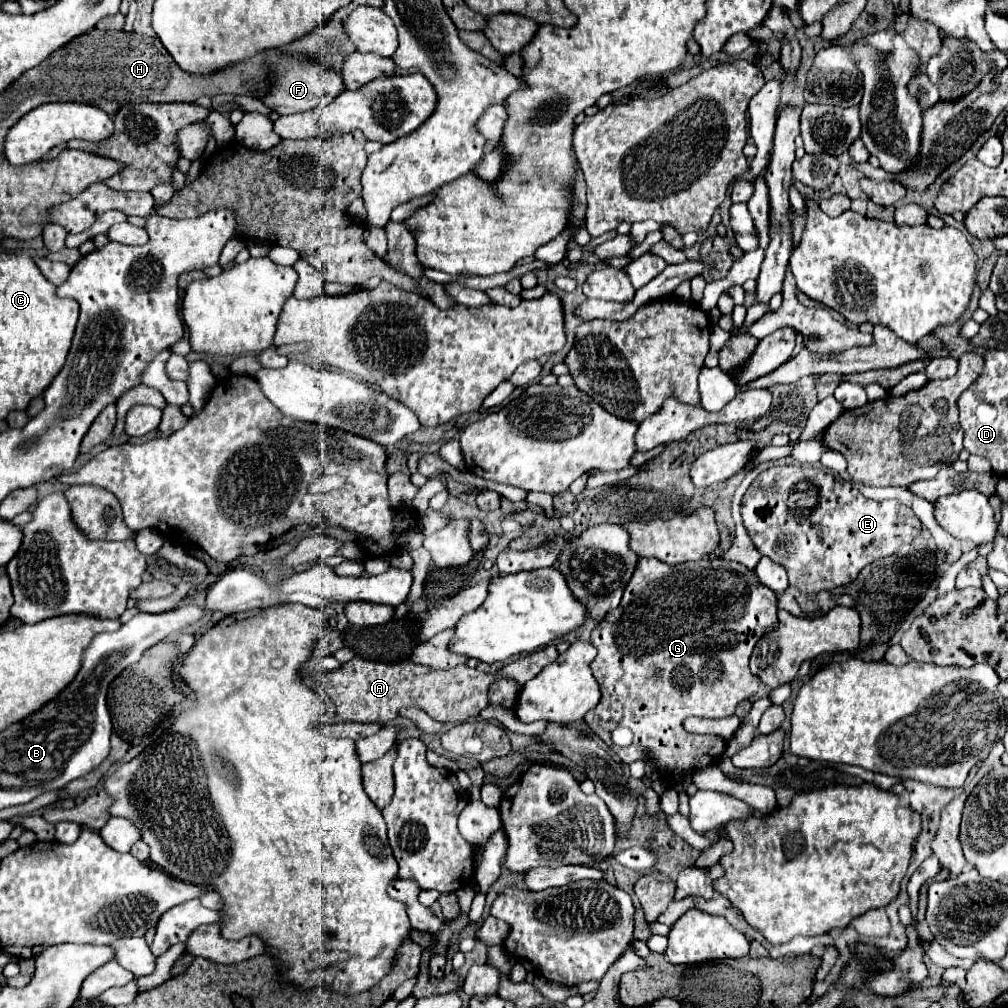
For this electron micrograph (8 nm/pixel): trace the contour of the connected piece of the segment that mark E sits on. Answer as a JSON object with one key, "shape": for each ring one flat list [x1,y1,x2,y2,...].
{"shape":[[770,467,762,471,746,491,740,505,744,527,754,547,774,563,786,569,790,587,802,595,816,595,818,591,832,591,834,587,856,581,858,573,880,557,894,555,902,545,920,535,920,519,898,501,870,501,858,487,842,477,834,477,828,469,816,467]]}

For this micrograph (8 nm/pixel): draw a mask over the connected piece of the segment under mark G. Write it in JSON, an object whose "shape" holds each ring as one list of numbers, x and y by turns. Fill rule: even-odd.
{"shape":[[642,557,624,591,620,607,606,613,592,631,592,643,598,649,598,655,590,667,600,685,602,699,584,715,584,721,622,763,652,763,668,789,702,767,718,765,726,751,726,741,720,735,688,733,684,731,682,721,690,715,712,719,730,717,740,701,750,699,758,691,760,679,750,673,748,659,758,639,778,625,776,611,778,597,774,591,758,583,754,571,740,563,722,557,704,557,682,565,666,565,654,557],[618,725,632,729,634,741,630,747,618,747,612,743,610,735]]}

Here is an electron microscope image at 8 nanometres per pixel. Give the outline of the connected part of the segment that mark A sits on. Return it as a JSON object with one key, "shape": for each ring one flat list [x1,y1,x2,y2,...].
{"shape":[[554,645,544,647,542,651,534,651,524,655,496,673,482,673,478,669,470,669,468,665,458,665,448,671,434,671,432,667,422,667,412,663,410,659,400,663,380,663,368,661,362,657,354,657,352,661,340,665,336,671,324,671,316,675,318,687,332,699,336,705,336,715,342,721,358,721,358,723,376,723,388,725,398,717,402,707,420,707,432,719,444,723,464,723,470,717,476,717,484,707,488,707,488,687,500,679,502,675,516,679,520,685,536,677,546,665,556,661,558,651]]}

